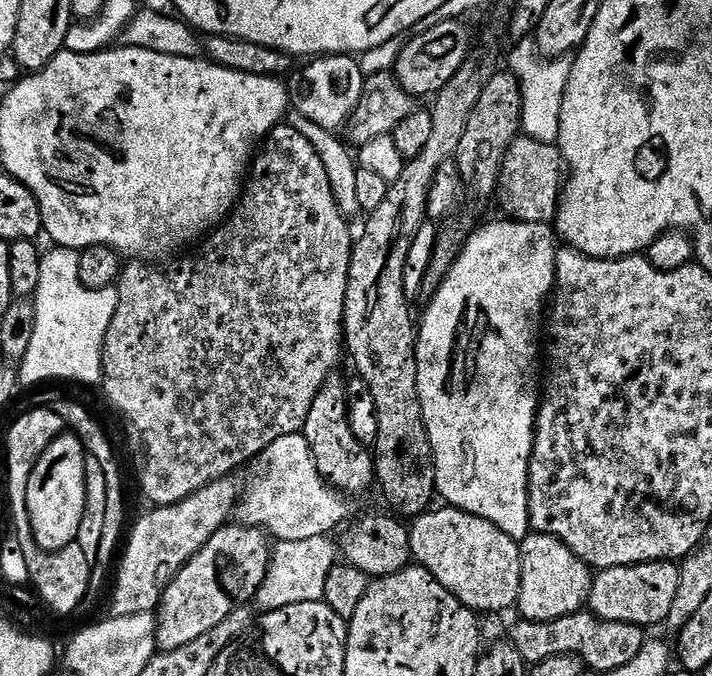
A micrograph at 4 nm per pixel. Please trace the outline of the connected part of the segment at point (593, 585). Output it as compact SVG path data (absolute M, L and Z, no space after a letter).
M661 558L652 562L642 562L638 566L630 564L622 568L597 569L596 576L590 581L586 604L591 607L594 600L602 598L606 602L616 604L629 614L627 623L645 630L651 624L660 624L669 619L673 602L680 585L680 564L669 558Z

